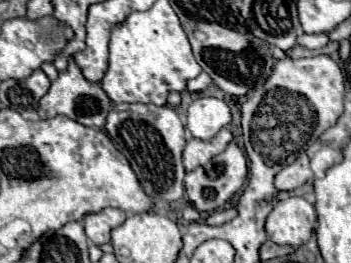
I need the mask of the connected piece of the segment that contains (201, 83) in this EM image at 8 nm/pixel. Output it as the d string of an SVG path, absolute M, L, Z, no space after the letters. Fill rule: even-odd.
M201 72L197 78L191 78L191 82L187 82L187 92L195 94L195 92L201 92L201 90L205 90L205 88L209 88L209 86L211 86L209 74Z

